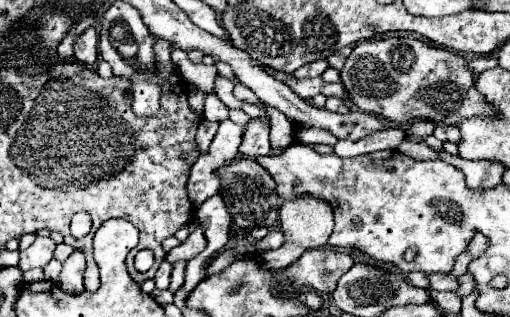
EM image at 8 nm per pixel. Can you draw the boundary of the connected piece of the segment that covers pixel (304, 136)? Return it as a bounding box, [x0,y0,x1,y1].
[296,128,338,146]

